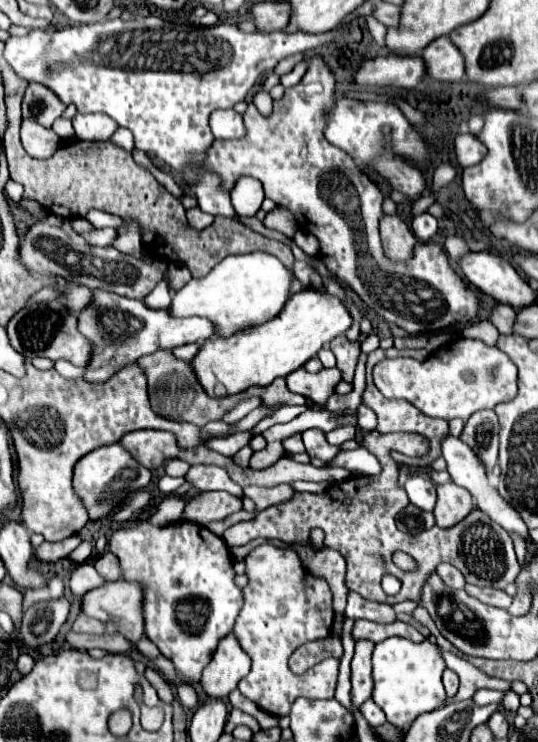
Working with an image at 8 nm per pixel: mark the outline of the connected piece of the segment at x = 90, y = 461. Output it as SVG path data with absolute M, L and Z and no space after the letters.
M121 444L101 446L85 454L73 468L73 490L83 500L89 520L103 520L109 516L129 494L145 488L151 482L151 470L141 466Z

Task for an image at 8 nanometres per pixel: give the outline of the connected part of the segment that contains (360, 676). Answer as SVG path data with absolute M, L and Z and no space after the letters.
M355 640L355 654L351 660L351 700L355 706L361 706L367 698L371 698L373 678L371 678L371 652L375 642L371 640Z

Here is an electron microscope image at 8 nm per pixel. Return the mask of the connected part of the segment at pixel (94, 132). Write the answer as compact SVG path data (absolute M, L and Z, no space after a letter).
M77 114L73 118L73 128L79 140L99 142L109 140L119 126L115 126L113 120L109 120L105 114Z

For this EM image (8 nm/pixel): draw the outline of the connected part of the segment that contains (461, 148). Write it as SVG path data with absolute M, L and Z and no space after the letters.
M461 134L455 138L455 154L457 154L457 162L463 168L467 168L479 164L485 158L487 148L479 144L479 138L475 134Z

